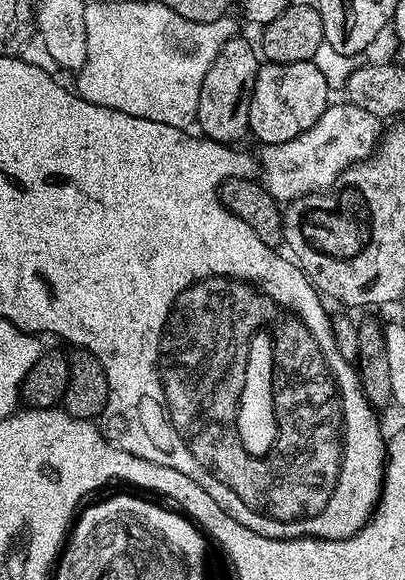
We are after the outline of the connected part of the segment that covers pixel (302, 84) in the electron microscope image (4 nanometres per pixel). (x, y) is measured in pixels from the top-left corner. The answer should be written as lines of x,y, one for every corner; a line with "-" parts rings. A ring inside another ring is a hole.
313,60
280,64
266,62
259,65
252,100
248,108
249,133
259,138
259,143
271,146
300,136
320,120
326,107
331,105
332,89
325,82
320,69

